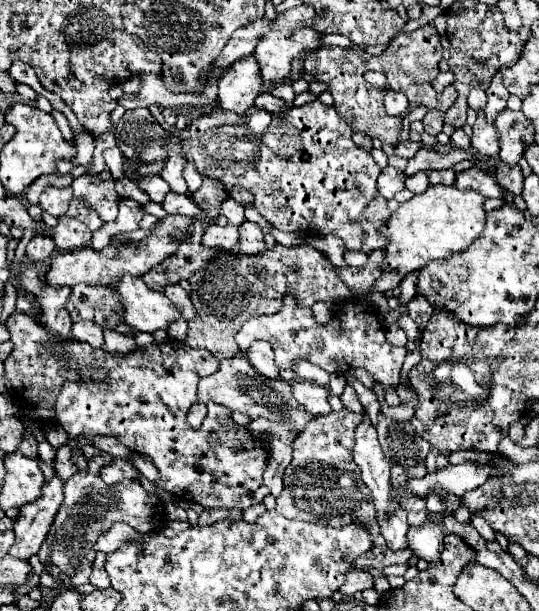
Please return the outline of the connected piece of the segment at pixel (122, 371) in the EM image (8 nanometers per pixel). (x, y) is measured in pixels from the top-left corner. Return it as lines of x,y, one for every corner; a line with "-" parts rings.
162,341
150,343
146,347
138,347
128,353
106,353
96,359
94,367
106,373
106,379
100,381
66,381
58,399
56,399
56,417
58,423
66,429
70,439
86,437
90,443
98,435
114,435
120,443
124,443
130,451
148,455
160,479
154,483
162,491
174,497
188,497
202,507
238,507
248,509
254,503
260,503
266,495
270,495
264,485
264,471
268,465
268,453
258,439
254,439
244,425
236,425
232,421
232,411
218,403
208,403
206,419
200,429
192,429
186,421
188,409
198,403
196,387
202,375
212,375
218,371
220,361
208,349
192,349
180,341

